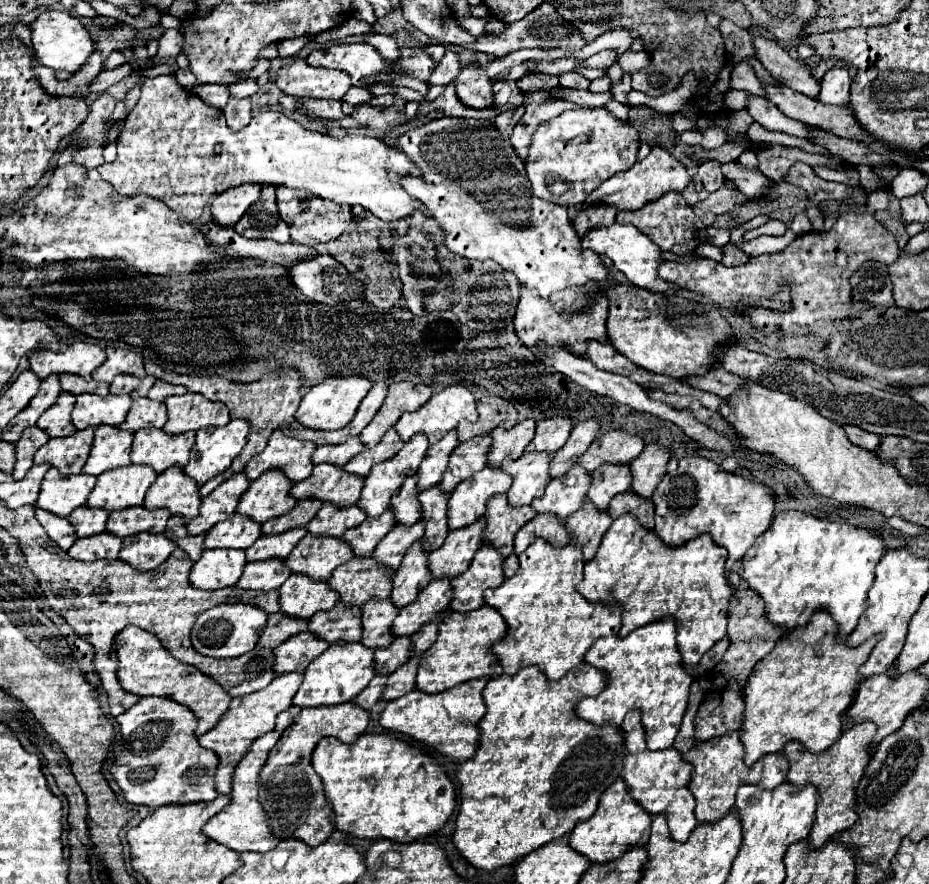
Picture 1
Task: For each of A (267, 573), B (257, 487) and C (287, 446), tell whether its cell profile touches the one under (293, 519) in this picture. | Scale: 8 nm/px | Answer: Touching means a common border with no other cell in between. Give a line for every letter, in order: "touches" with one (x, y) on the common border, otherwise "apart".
A: apart
B: touches (281, 515)
C: apart

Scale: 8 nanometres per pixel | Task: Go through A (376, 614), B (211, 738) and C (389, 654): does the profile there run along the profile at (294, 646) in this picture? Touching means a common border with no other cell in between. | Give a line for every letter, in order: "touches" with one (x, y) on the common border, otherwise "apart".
A: apart
B: touches (289, 673)
C: apart

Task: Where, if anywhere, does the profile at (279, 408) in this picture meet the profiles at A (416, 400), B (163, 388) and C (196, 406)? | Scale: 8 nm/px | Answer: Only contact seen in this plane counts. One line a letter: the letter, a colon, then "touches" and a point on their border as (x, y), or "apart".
A: touches (377, 411)
B: touches (173, 384)
C: touches (212, 401)

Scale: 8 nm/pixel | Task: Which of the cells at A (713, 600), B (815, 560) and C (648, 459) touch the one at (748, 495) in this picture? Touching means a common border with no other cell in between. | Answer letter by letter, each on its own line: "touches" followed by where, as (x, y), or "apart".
A: touches (693, 539)
B: touches (757, 538)
C: touches (656, 487)

